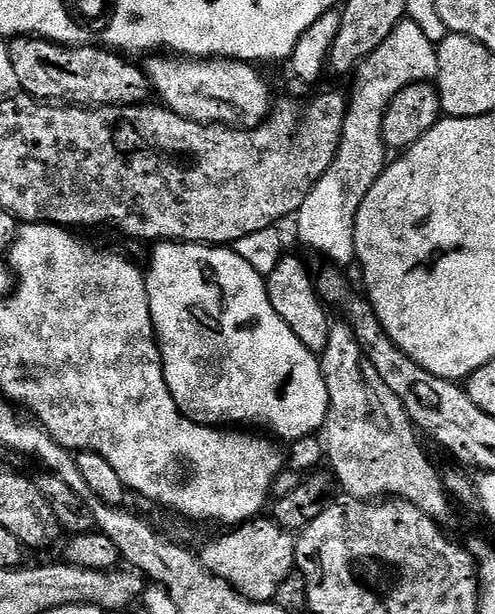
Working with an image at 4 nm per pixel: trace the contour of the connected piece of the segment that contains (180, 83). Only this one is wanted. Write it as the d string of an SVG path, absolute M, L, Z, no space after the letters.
M152 55L143 62L144 74L152 85L155 96L159 98L165 109L177 113L191 121L203 125L226 125L249 131L258 128L268 120L268 114L274 108L272 89L264 82L255 64L247 61L230 61L227 59L193 59L179 55Z

